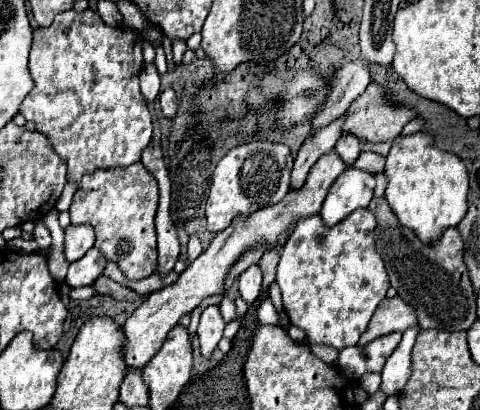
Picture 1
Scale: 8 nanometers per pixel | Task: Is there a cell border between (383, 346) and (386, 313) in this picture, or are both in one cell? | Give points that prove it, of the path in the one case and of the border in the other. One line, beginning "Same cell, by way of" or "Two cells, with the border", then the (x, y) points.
Two cells, with the border (358, 344), (359, 346), (364, 346), (370, 341), (390, 333), (400, 332), (403, 334)

